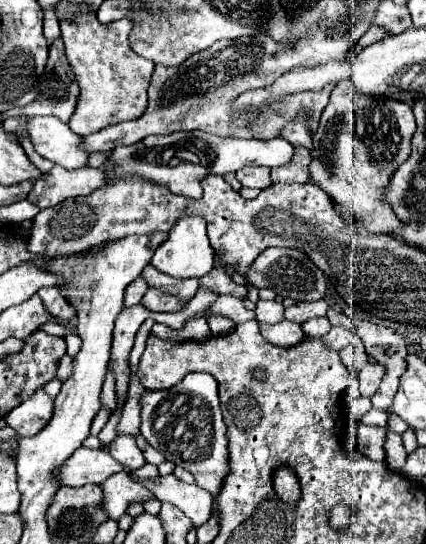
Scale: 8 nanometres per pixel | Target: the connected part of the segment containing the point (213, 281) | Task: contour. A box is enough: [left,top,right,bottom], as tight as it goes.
[199,267,247,297]

